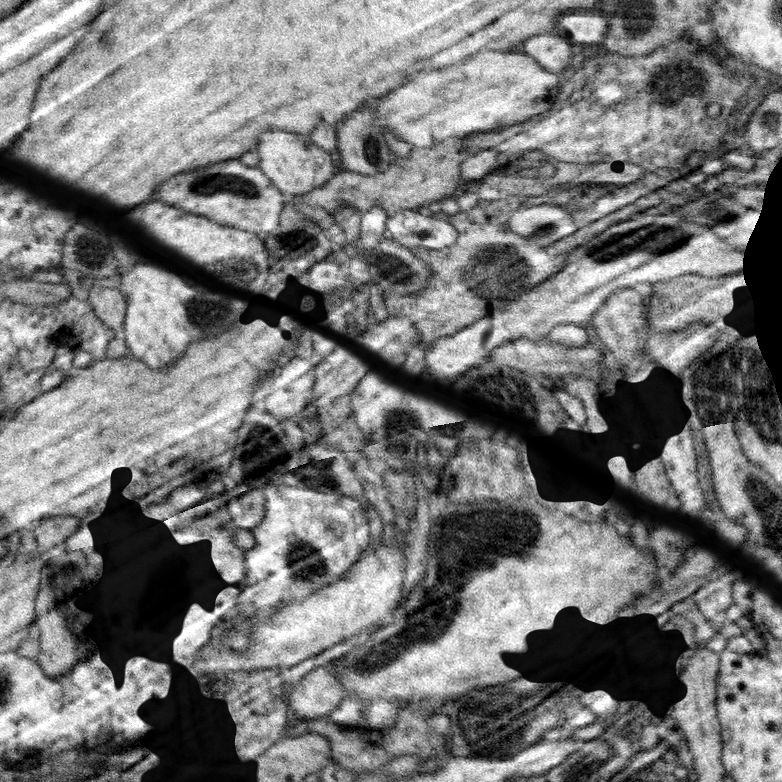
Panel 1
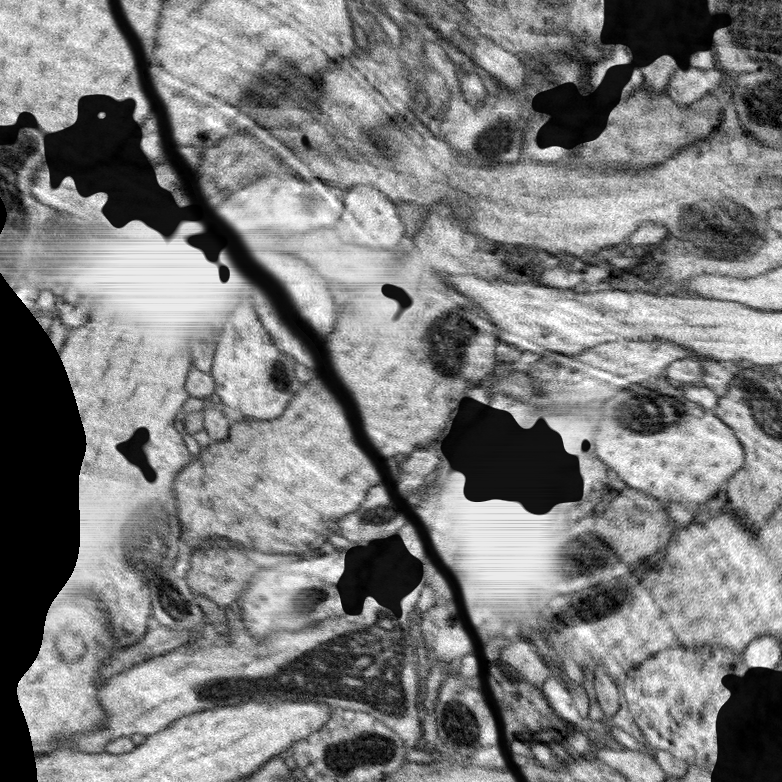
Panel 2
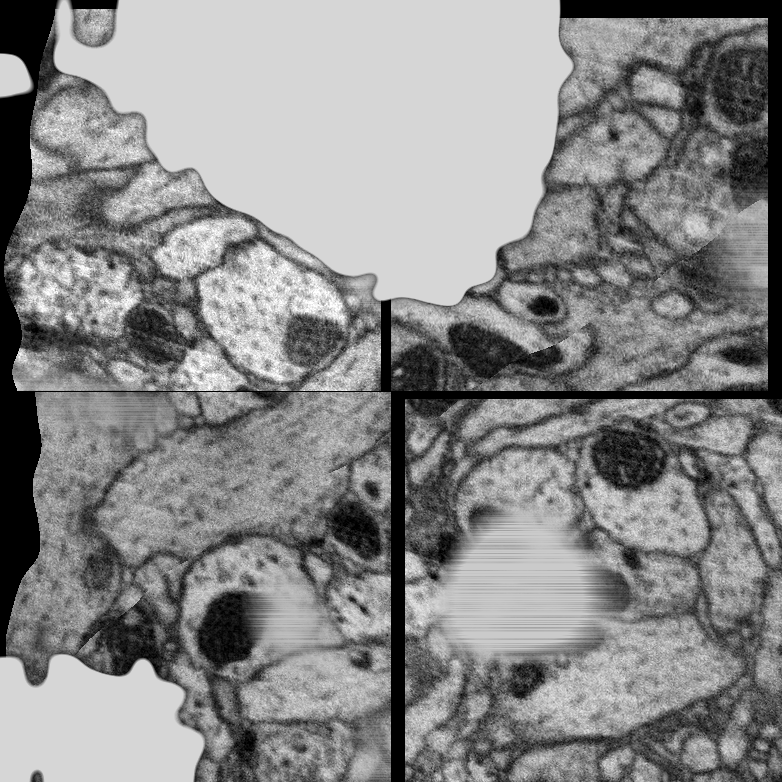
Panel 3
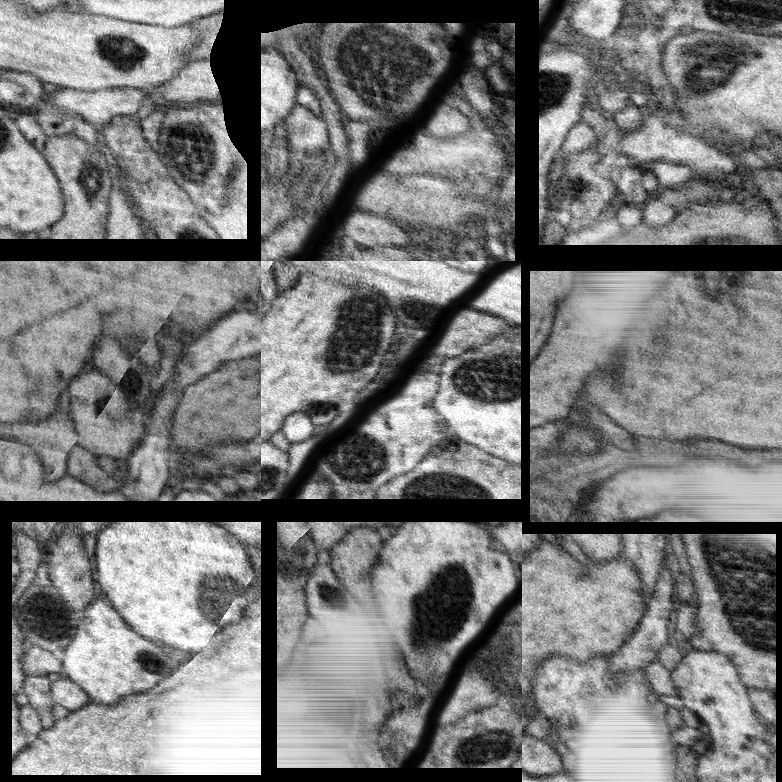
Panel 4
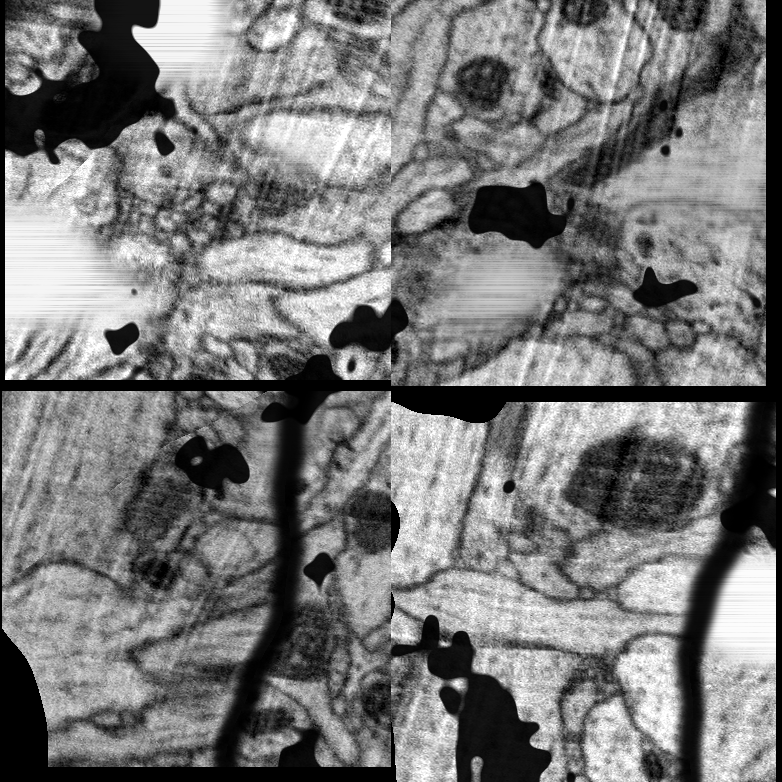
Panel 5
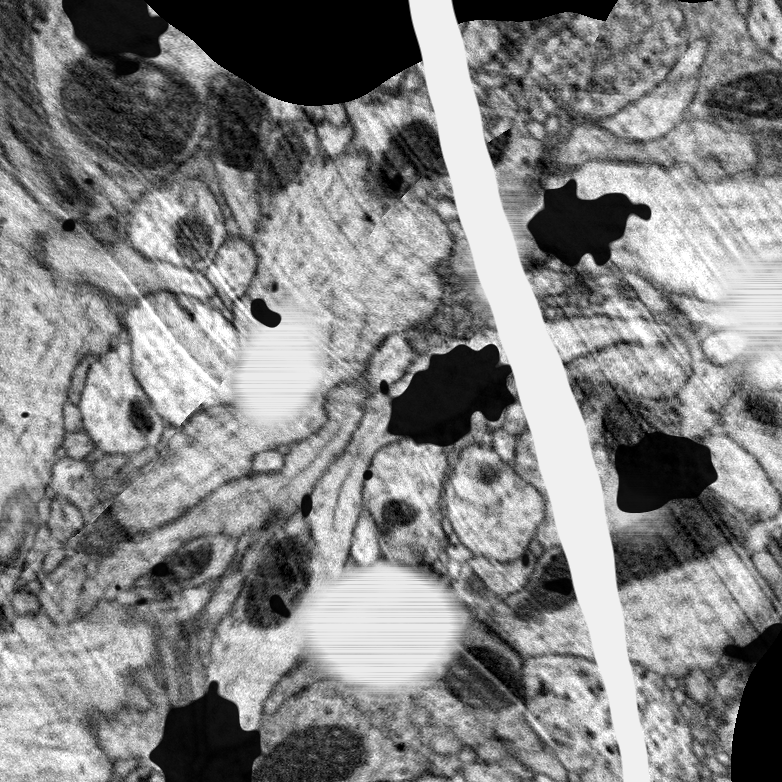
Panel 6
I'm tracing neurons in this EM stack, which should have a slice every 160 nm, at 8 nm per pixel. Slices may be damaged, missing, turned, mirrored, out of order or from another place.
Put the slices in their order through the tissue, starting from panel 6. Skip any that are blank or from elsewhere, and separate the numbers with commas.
6, 5, 2, 4, 3, 1

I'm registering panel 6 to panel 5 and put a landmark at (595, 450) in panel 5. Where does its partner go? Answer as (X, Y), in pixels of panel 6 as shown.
(75, 75)

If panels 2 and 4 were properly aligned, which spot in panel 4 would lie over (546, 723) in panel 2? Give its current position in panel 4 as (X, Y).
(719, 161)

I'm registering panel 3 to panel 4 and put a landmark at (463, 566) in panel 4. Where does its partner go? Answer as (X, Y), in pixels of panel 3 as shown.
(287, 573)

